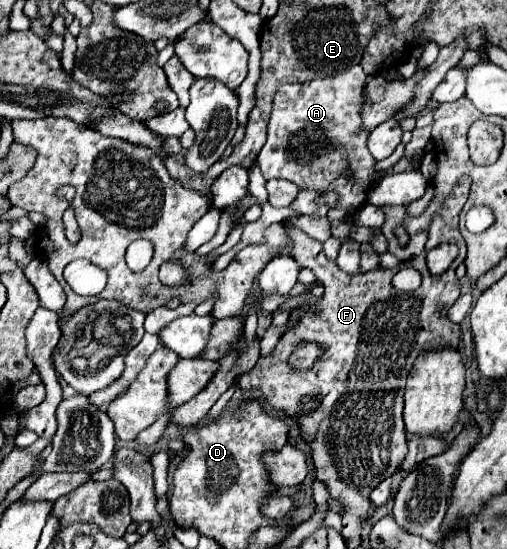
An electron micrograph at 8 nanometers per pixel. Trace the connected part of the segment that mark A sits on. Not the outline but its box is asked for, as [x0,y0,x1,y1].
[258,65,374,209]

